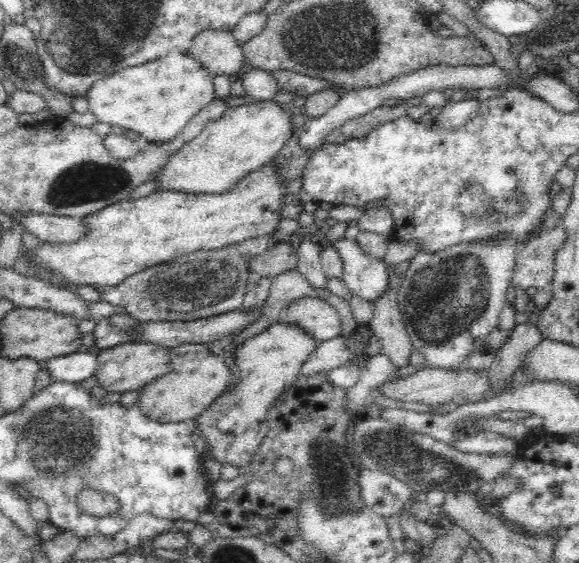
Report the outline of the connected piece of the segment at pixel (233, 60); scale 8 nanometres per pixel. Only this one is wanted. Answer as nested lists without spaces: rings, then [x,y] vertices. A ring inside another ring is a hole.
[[[210,29],[196,33],[186,55],[200,62],[212,75],[234,75],[244,65],[241,45],[229,31]]]

